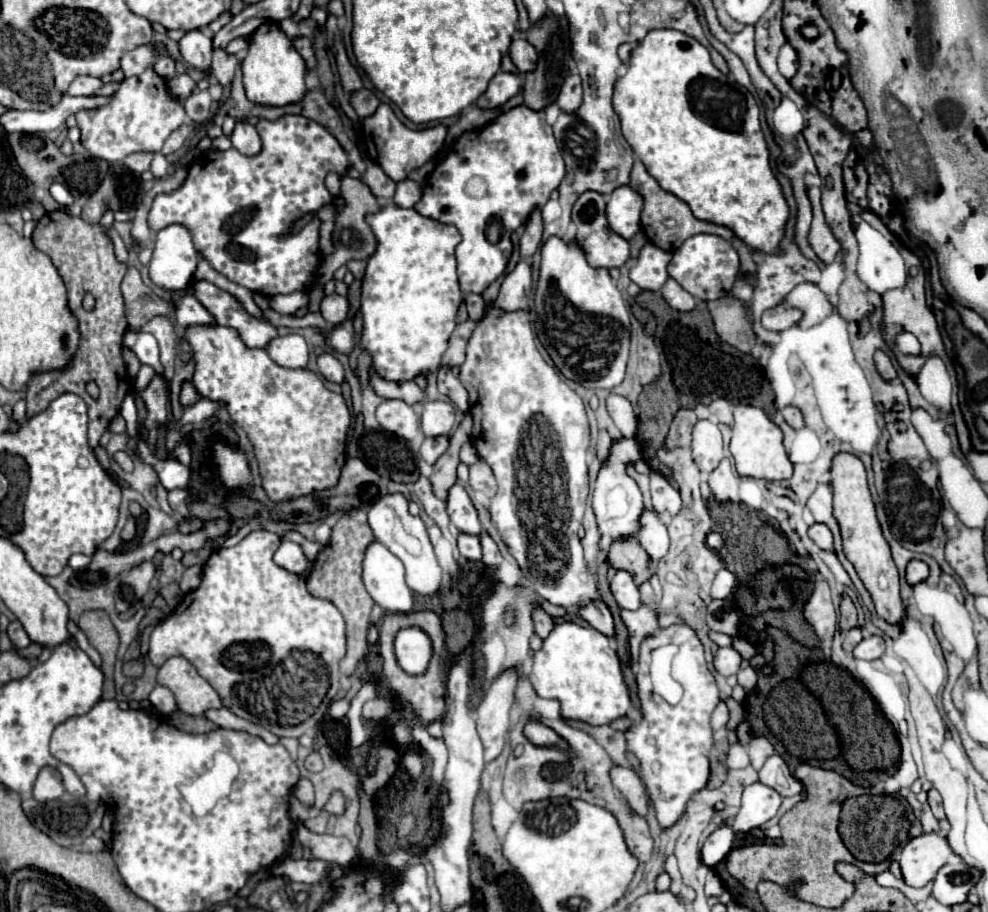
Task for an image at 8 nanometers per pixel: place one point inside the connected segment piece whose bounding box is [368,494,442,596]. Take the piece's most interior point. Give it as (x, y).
(405, 536)

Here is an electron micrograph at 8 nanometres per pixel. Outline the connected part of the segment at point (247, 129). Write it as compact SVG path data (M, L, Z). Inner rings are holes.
M236 120L236 126L234 126L234 132L232 132L230 140L232 140L232 146L238 152L246 154L246 156L258 154L260 152L260 146L262 146L256 128L252 124L244 122L244 120Z

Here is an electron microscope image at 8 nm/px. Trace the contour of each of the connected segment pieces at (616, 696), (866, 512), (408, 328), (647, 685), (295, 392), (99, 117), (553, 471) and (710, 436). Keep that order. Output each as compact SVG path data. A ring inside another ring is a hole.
M574 622L558 624L544 640L542 650L534 654L530 682L540 698L558 700L562 718L572 722L602 726L622 718L632 708L616 648L610 638L592 626L578 626Z
M840 452L834 456L832 462L832 492L834 492L834 516L840 524L844 552L848 560L854 564L860 580L864 582L866 590L872 594L872 600L876 604L878 616L888 620L890 624L900 622L904 616L904 604L900 598L900 582L898 582L898 568L892 560L890 546L886 538L882 536L874 502L868 490L866 480L866 468L860 462L858 456Z
M384 206L380 212L368 214L366 222L376 234L378 248L370 256L366 276L362 280L362 346L372 354L372 366L386 380L412 380L420 372L428 376L440 366L442 354L448 348L450 334L456 328L456 312L462 302L454 256L454 248L460 242L460 234L454 226L444 226L436 220L420 216L414 208L404 210L396 206Z
M676 624L662 628L656 636L646 636L640 648L640 668L636 674L638 694L642 702L642 722L636 726L634 734L626 734L628 750L640 760L642 782L648 788L652 804L656 808L656 818L662 828L672 826L686 810L686 804L694 792L706 786L710 766L708 754L712 750L712 728L710 716L720 702L720 692L712 672L708 670L704 658L704 646L686 624Z
M188 326L184 340L194 350L194 386L210 400L226 400L232 420L244 428L254 444L256 458L260 464L262 486L268 496L276 502L300 498L314 490L328 490L338 484L340 470L346 462L346 434L350 426L350 412L344 404L342 394L334 394L324 388L322 380L308 368L282 368L270 360L264 348L248 348L234 328L226 326ZM272 380L278 386L278 394L266 392L266 382Z
M148 68L140 76L124 78L120 88L112 94L112 100L104 108L82 110L76 114L78 128L82 132L84 148L106 162L120 162L134 152L160 152L164 140L188 122L184 106L172 98L166 82Z
M490 306L486 316L476 322L476 330L468 340L466 362L460 366L458 378L470 394L470 416L474 420L472 444L498 480L498 492L490 502L490 514L510 554L518 560L524 576L534 584L534 590L550 604L578 610L578 606L598 600L598 580L586 566L578 538L588 498L586 450L590 444L590 426L586 406L540 356L528 312L506 312L498 310L498 306Z
M698 420L692 432L692 456L698 468L708 474L724 458L722 434L712 420Z

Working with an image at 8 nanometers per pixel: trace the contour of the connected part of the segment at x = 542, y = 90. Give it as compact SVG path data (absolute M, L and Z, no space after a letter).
M548 14L546 18L538 20L532 24L532 28L526 34L526 40L536 48L538 52L538 66L534 74L528 74L524 80L524 104L532 110L542 110L548 104L556 100L556 94L568 76L568 58L570 58L570 36L568 36L568 26L562 16Z

